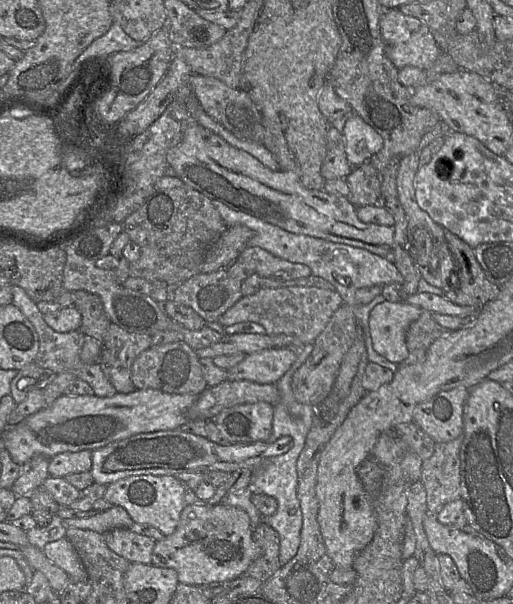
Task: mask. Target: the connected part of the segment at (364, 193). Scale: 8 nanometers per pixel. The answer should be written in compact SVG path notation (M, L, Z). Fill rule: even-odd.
M367 162L354 167L345 178L350 193L347 199L356 207L382 203L381 174Z

